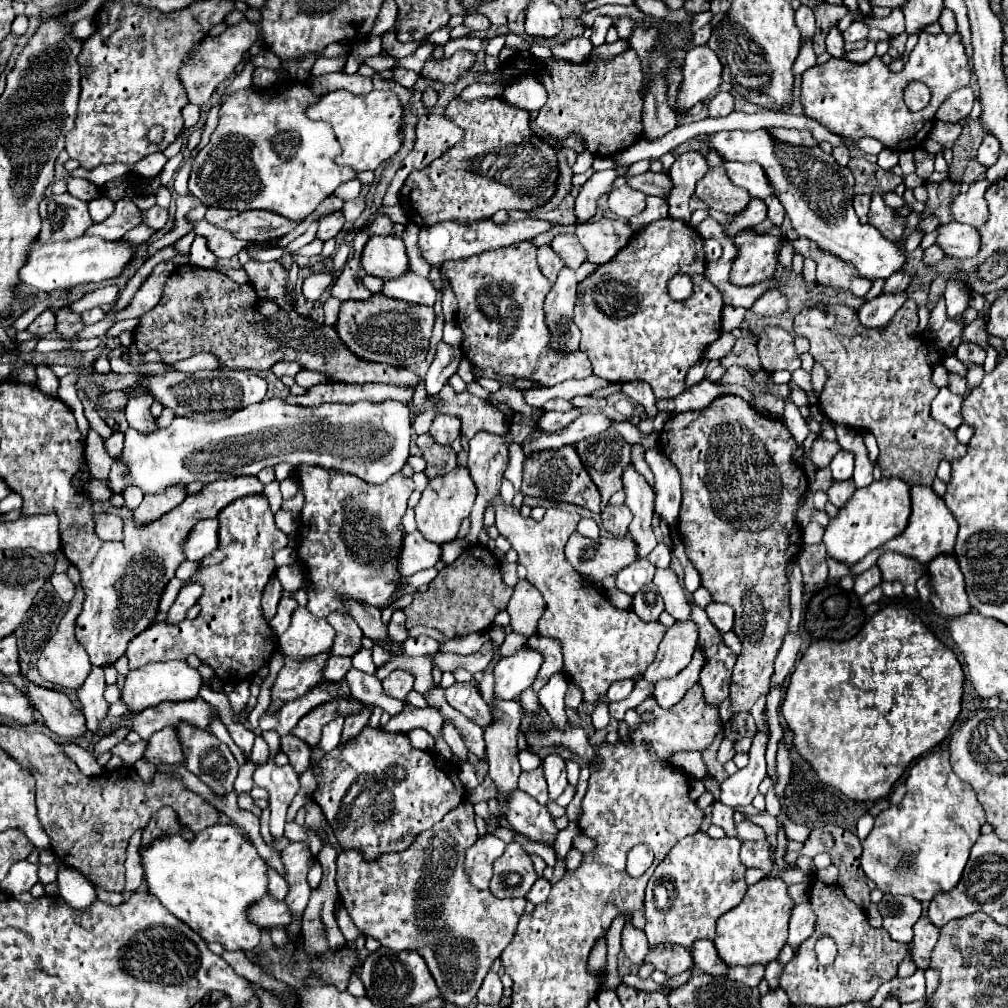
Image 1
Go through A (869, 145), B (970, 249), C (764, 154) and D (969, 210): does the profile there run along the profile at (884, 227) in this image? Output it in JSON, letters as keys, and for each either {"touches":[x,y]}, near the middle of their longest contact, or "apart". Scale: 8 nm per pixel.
{"A":"apart","B":"apart","C":{"touches":[880,232]},"D":"apart"}

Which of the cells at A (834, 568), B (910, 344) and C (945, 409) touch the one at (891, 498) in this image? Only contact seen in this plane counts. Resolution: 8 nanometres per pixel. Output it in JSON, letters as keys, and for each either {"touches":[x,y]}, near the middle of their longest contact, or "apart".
{"A":{"touches":[838,561]},"B":{"touches":[897,477]},"C":"apart"}

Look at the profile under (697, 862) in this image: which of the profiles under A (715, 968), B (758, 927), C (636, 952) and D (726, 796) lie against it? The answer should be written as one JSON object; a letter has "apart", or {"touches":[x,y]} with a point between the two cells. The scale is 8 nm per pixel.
{"A":{"touches":[699,939]},"B":{"touches":[728,911]},"C":{"touches":[646,937]},"D":"apart"}

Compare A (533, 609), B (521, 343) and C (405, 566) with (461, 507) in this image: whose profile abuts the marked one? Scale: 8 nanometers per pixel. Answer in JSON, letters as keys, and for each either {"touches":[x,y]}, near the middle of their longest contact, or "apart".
{"A":"apart","B":"apart","C":{"touches":[426,538]}}

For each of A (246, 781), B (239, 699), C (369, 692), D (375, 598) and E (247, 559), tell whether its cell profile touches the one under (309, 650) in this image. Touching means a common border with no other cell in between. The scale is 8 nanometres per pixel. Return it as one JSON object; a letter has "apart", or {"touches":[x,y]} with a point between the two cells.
{"A":"apart","B":"apart","C":"apart","D":{"touches":[313,613]},"E":{"touches":[277,642]}}

